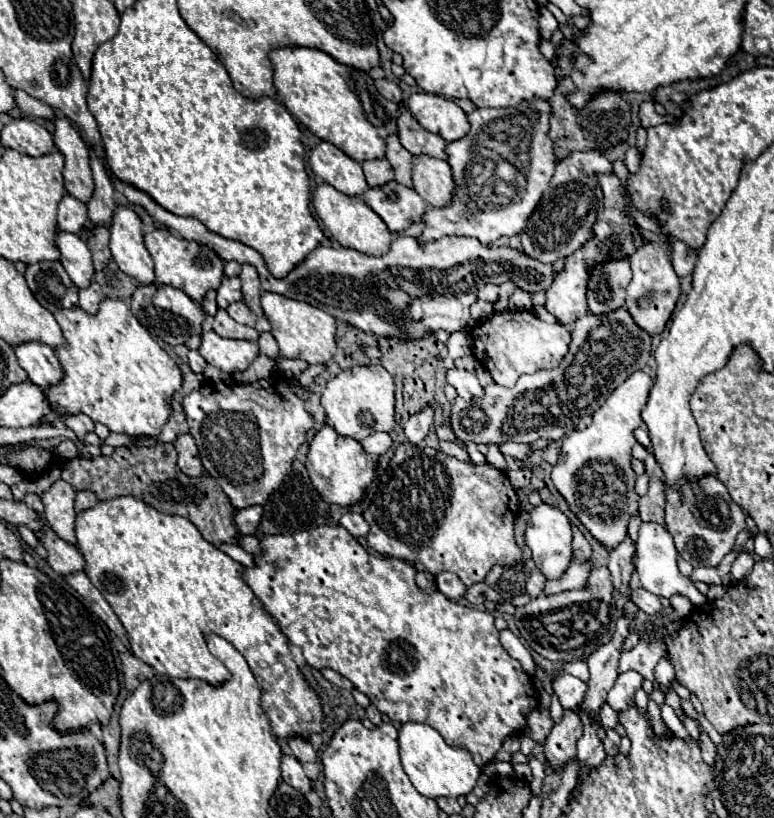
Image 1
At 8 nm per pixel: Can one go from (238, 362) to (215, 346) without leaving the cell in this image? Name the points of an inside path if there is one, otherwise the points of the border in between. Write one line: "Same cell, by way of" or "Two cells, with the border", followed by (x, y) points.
Same cell, by way of (226, 350)

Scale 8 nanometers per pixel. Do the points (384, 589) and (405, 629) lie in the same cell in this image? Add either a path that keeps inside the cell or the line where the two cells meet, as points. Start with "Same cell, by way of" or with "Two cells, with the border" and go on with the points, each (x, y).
Same cell, by way of (399, 616)

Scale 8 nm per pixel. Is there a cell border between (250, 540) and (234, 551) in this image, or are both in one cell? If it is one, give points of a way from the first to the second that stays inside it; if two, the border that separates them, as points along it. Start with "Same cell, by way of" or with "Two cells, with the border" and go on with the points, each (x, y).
Two cells, with the border (236, 543), (242, 549), (244, 549), (244, 551), (253, 554)

